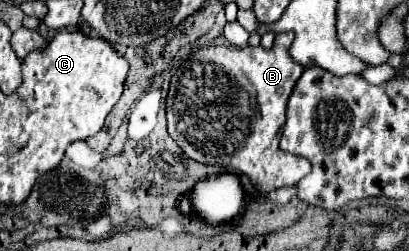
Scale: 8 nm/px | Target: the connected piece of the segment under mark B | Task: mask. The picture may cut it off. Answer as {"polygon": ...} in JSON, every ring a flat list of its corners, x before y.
{"polygon":[[292,32,276,34,274,44,268,50,262,46,200,48,176,70,166,98,168,134,188,158,202,164,236,168,244,172,260,192,272,192,284,186,294,186,296,182,300,182,300,178,304,178,304,174,308,174,310,164,304,158,282,152,278,146,286,122,288,96,292,94,294,84,304,72,304,66,294,62,288,54,292,38]]}

